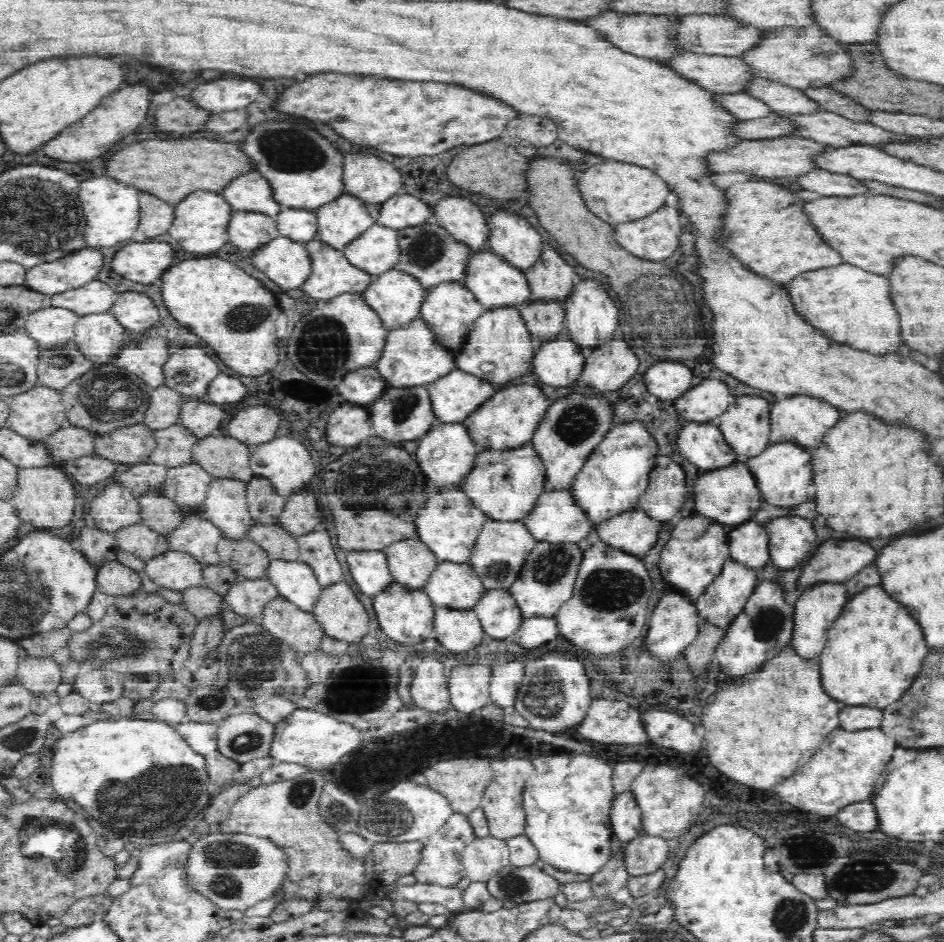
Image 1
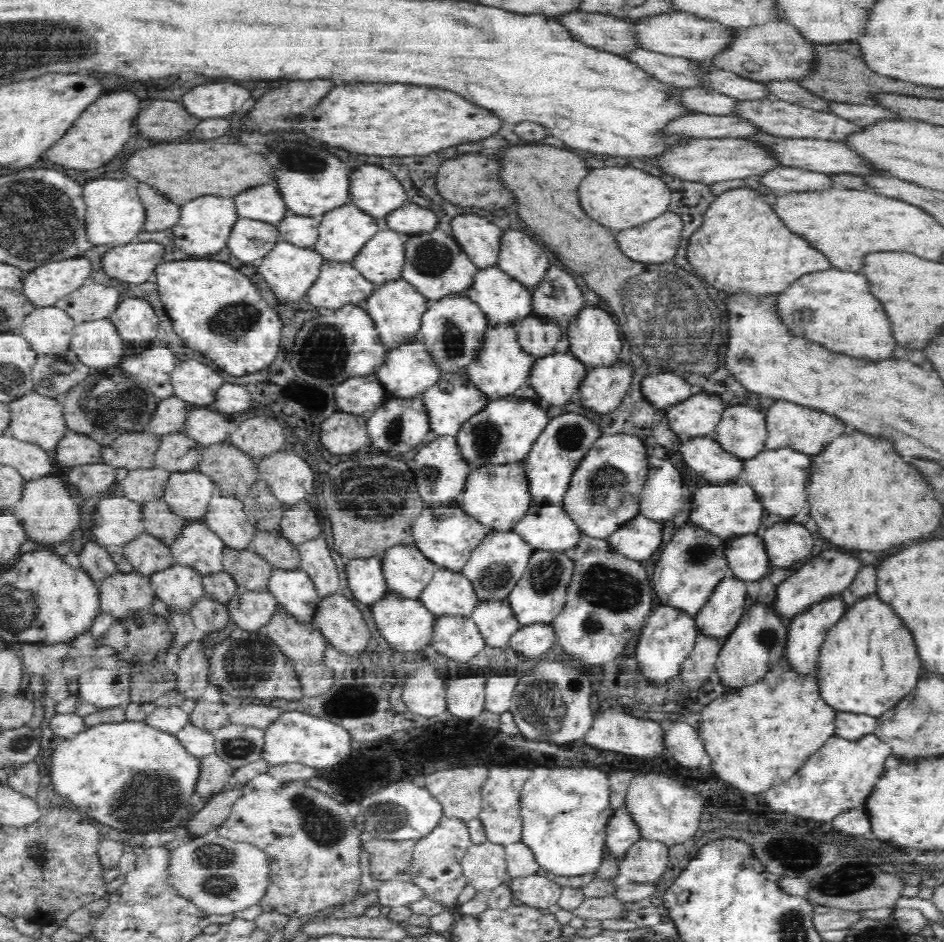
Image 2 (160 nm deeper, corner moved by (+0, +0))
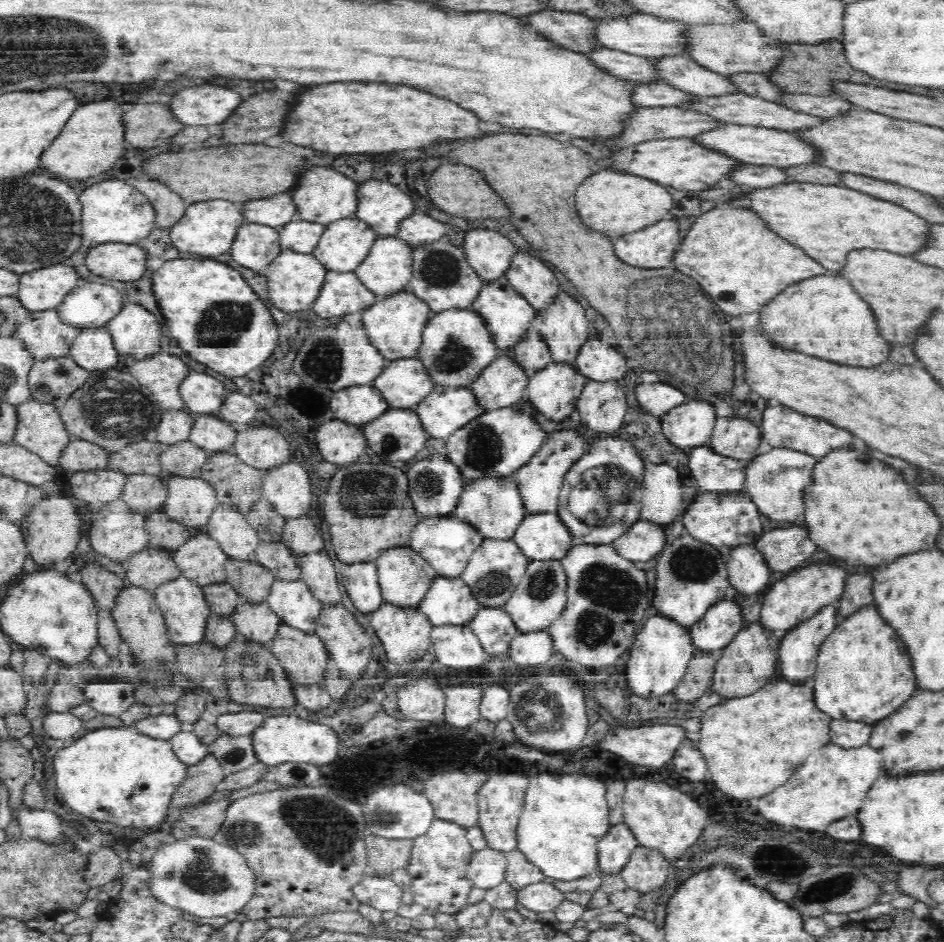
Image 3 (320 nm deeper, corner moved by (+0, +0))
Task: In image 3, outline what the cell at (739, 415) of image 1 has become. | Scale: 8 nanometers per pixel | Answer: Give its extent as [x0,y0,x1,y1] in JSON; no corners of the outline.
[708,414,762,462]

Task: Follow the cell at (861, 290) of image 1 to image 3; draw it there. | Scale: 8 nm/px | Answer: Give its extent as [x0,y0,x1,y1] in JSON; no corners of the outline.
[760,272,892,366]

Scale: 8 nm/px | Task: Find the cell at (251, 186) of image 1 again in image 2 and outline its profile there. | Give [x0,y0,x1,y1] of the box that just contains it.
[231,182,288,224]

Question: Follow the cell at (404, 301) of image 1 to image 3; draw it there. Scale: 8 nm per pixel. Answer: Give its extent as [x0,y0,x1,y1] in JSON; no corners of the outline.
[363,290,432,361]

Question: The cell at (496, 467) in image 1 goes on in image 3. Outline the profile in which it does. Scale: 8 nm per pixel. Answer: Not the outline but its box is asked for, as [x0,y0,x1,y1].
[454,474,527,538]

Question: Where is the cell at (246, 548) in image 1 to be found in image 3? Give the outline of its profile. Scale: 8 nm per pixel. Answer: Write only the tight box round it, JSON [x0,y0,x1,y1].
[225,557,276,603]

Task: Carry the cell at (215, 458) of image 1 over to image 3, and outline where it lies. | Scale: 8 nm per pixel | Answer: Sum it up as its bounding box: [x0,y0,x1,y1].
[200,450,267,514]

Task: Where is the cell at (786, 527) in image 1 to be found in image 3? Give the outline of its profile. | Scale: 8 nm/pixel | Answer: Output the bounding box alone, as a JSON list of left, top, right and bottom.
[755,526,816,576]

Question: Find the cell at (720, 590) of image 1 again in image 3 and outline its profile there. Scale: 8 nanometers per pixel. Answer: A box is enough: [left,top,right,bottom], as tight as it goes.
[689,591,745,649]

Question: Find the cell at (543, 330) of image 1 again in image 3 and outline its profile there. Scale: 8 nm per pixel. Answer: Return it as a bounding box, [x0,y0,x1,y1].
[512,325,553,378]

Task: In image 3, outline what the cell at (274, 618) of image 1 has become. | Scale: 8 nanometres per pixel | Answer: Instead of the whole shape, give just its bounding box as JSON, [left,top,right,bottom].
[269,621,329,684]

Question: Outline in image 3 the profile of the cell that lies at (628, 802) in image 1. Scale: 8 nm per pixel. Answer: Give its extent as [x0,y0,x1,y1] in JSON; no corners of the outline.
[599,820,639,874]

